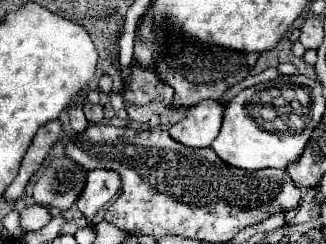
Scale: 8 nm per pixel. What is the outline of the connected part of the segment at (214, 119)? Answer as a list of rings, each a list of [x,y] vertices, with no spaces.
[[[202,100],[190,114],[170,128],[170,136],[190,148],[208,148],[220,132],[224,104],[216,100]]]

